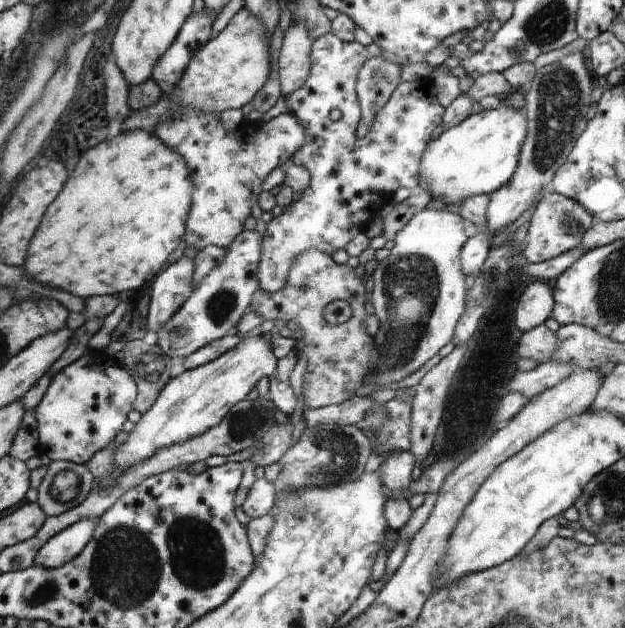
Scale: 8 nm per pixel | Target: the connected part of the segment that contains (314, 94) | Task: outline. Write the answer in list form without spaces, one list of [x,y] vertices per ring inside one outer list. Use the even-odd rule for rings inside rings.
[[[329,32],[315,39],[311,60],[311,75],[308,81],[301,89],[284,99],[289,113],[296,116],[304,127],[304,142],[290,161],[304,166],[309,171],[310,183],[301,192],[300,199],[293,200],[266,226],[256,277],[260,293],[275,294],[283,290],[293,263],[309,250],[319,250],[330,256],[337,250],[343,250],[356,235],[365,231],[365,227],[369,227],[369,223],[373,223],[373,219],[381,215],[381,208],[385,207],[386,203],[393,203],[393,200],[397,199],[397,191],[401,191],[401,187],[413,190],[419,186],[419,160],[431,140],[435,127],[443,122],[444,108],[437,100],[431,77],[425,77],[412,82],[401,81],[374,117],[369,128],[365,128],[361,122],[362,111],[356,94],[358,71],[368,60],[365,45],[357,41],[345,42],[333,32]],[[333,109],[341,113],[337,120],[329,118]]]

